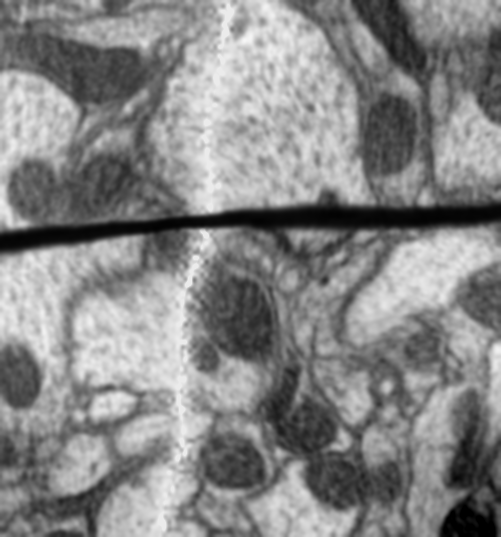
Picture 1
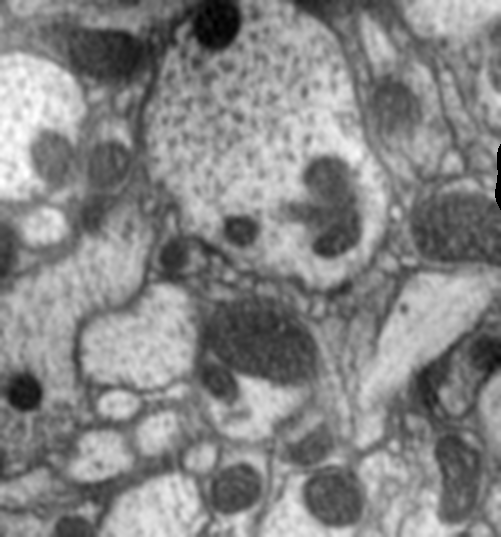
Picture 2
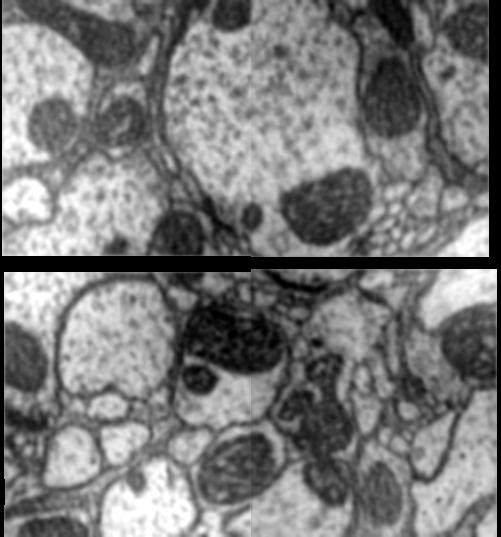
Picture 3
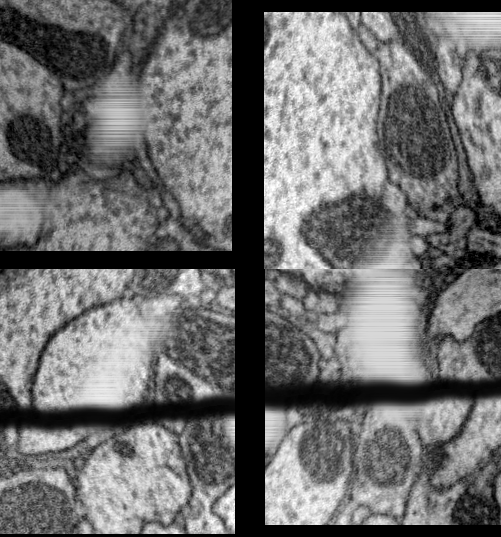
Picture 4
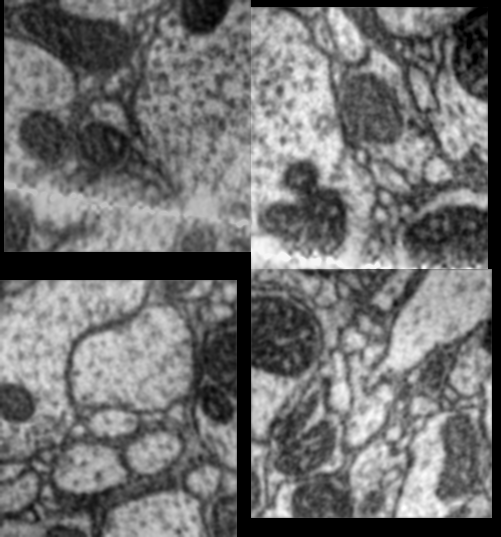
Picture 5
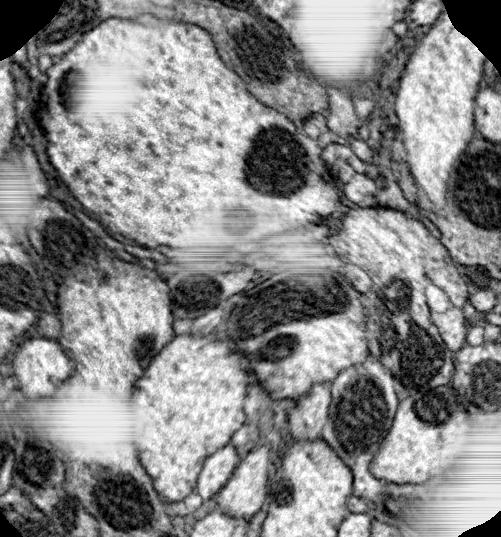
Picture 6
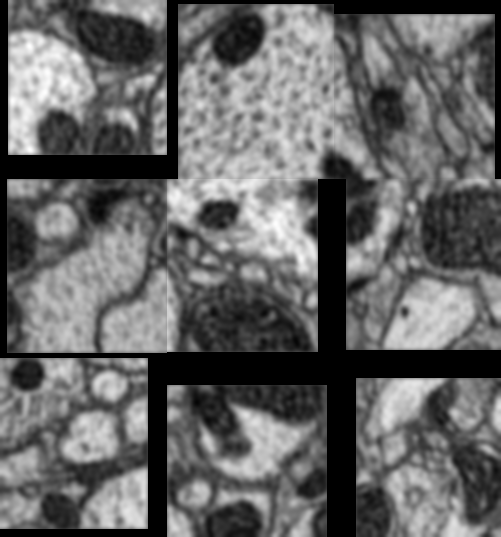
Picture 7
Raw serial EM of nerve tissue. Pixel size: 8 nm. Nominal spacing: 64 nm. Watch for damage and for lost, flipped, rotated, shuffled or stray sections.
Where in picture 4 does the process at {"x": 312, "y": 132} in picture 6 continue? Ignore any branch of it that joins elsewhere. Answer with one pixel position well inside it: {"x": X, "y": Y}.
{"x": 421, "y": 227}

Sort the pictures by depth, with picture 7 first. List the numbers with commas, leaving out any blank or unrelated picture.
7, 2, 5, 1, 4, 3, 6

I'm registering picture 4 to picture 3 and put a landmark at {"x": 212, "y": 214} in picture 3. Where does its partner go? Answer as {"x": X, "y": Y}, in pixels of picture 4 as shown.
{"x": 195, "y": 233}

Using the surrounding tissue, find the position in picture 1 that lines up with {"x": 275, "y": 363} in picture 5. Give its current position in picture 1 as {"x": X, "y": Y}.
{"x": 250, "y": 356}

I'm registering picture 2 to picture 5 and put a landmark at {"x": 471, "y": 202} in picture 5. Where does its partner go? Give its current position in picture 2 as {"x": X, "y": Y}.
{"x": 476, "y": 197}

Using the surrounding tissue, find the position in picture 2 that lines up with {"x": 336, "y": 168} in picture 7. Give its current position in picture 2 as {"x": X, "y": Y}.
{"x": 332, "y": 169}

